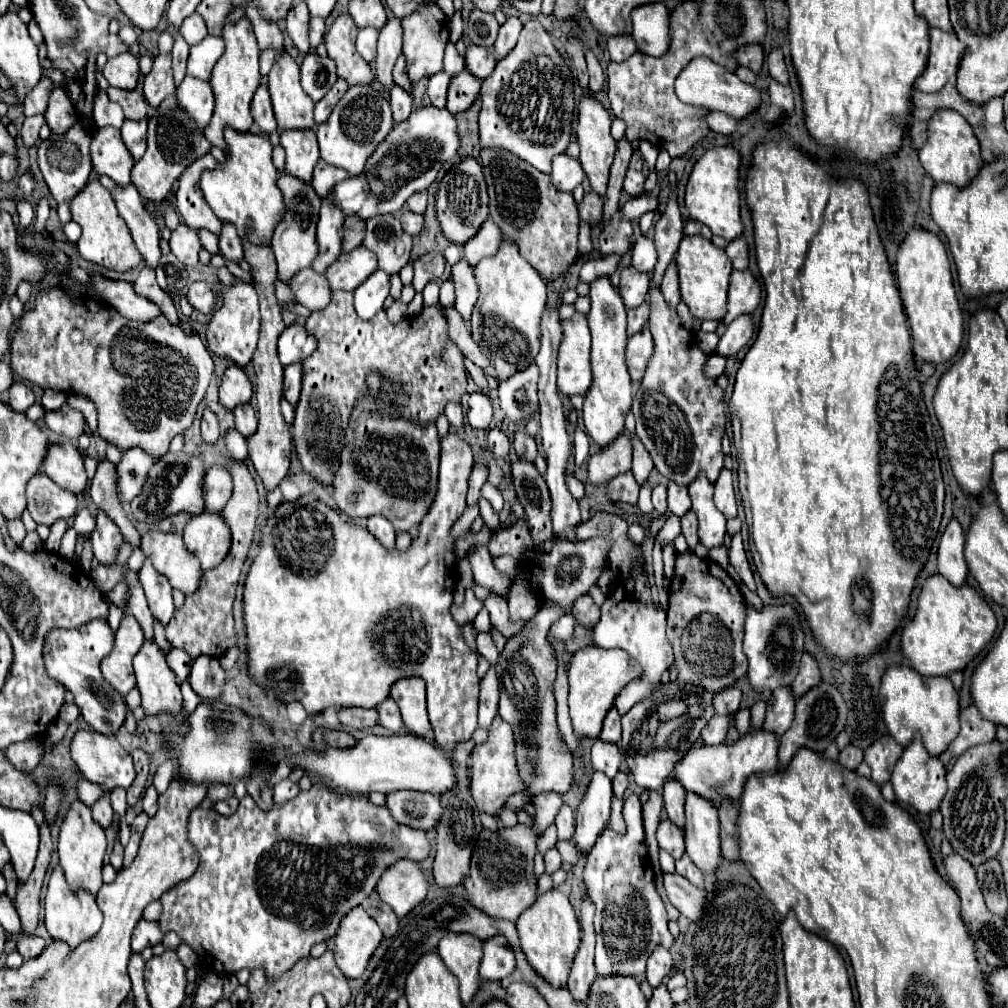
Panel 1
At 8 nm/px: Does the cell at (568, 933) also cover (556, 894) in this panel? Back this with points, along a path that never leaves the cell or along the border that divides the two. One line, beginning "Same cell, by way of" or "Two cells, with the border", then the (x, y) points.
Same cell, by way of (565, 914)

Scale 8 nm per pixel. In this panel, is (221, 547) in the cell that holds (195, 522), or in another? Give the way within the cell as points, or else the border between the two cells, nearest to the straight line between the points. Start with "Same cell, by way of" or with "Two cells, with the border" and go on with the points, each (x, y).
Same cell, by way of (215, 525)

